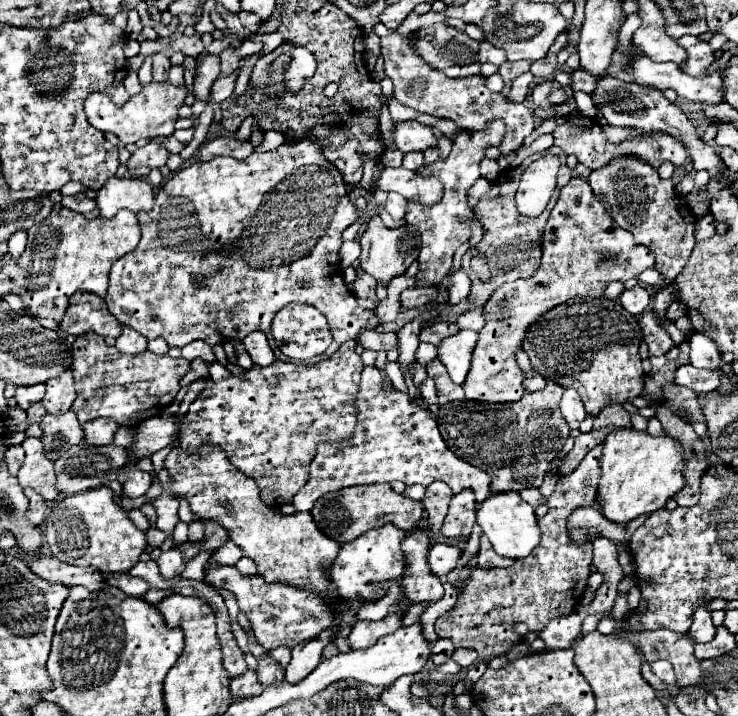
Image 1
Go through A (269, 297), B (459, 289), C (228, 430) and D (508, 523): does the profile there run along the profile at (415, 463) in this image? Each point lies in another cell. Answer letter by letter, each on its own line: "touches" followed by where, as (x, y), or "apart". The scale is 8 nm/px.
A: apart
B: apart
C: touches (344, 440)
D: touches (485, 498)

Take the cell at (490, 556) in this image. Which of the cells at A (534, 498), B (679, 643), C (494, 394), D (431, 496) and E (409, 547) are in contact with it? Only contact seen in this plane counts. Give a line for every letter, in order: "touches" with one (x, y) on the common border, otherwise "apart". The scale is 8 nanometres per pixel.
A: apart
B: apart
C: apart
D: apart
E: apart

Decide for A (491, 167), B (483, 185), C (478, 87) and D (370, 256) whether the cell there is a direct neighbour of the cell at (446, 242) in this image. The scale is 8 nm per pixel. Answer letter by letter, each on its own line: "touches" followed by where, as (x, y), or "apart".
A: touches (478, 166)
B: touches (471, 186)
C: touches (486, 129)
D: touches (420, 237)

